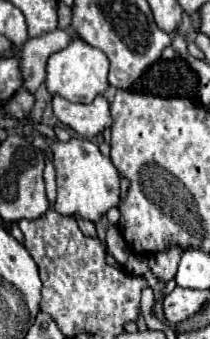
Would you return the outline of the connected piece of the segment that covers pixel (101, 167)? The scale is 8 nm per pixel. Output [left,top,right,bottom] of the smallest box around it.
[48,138,120,222]

